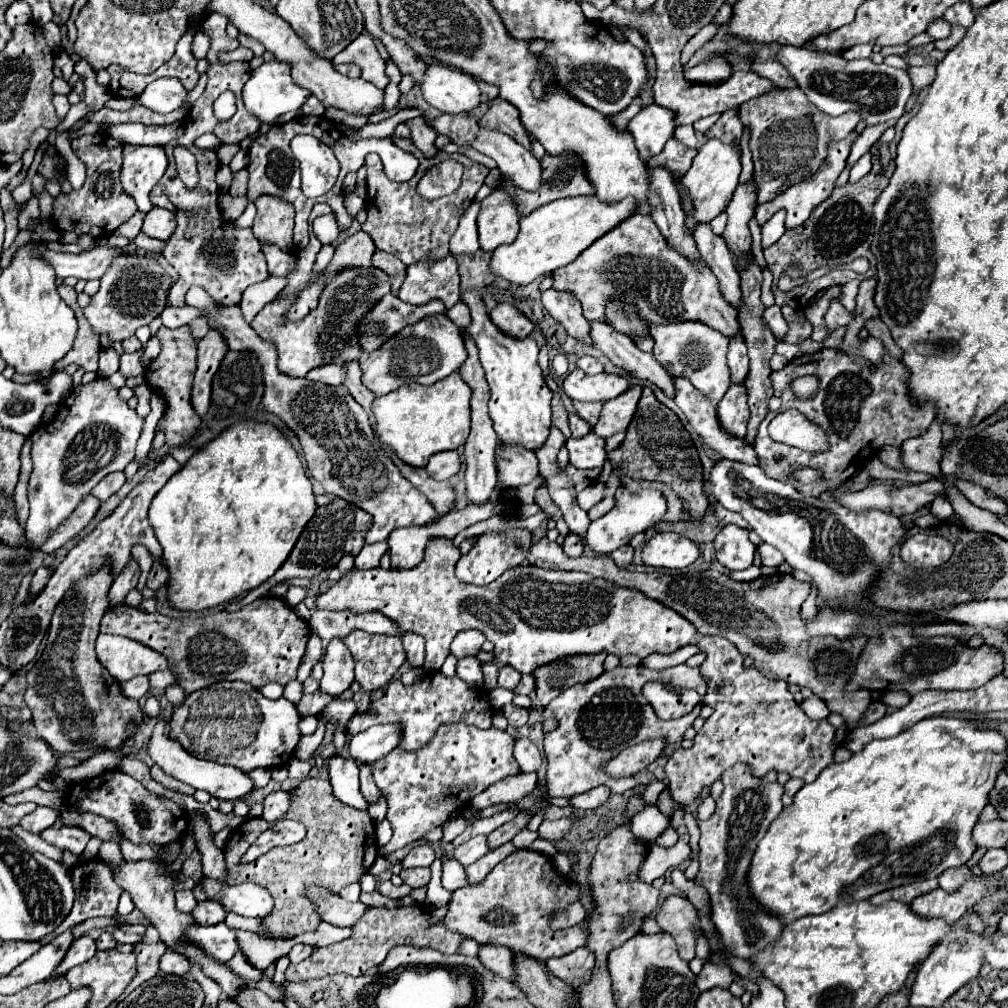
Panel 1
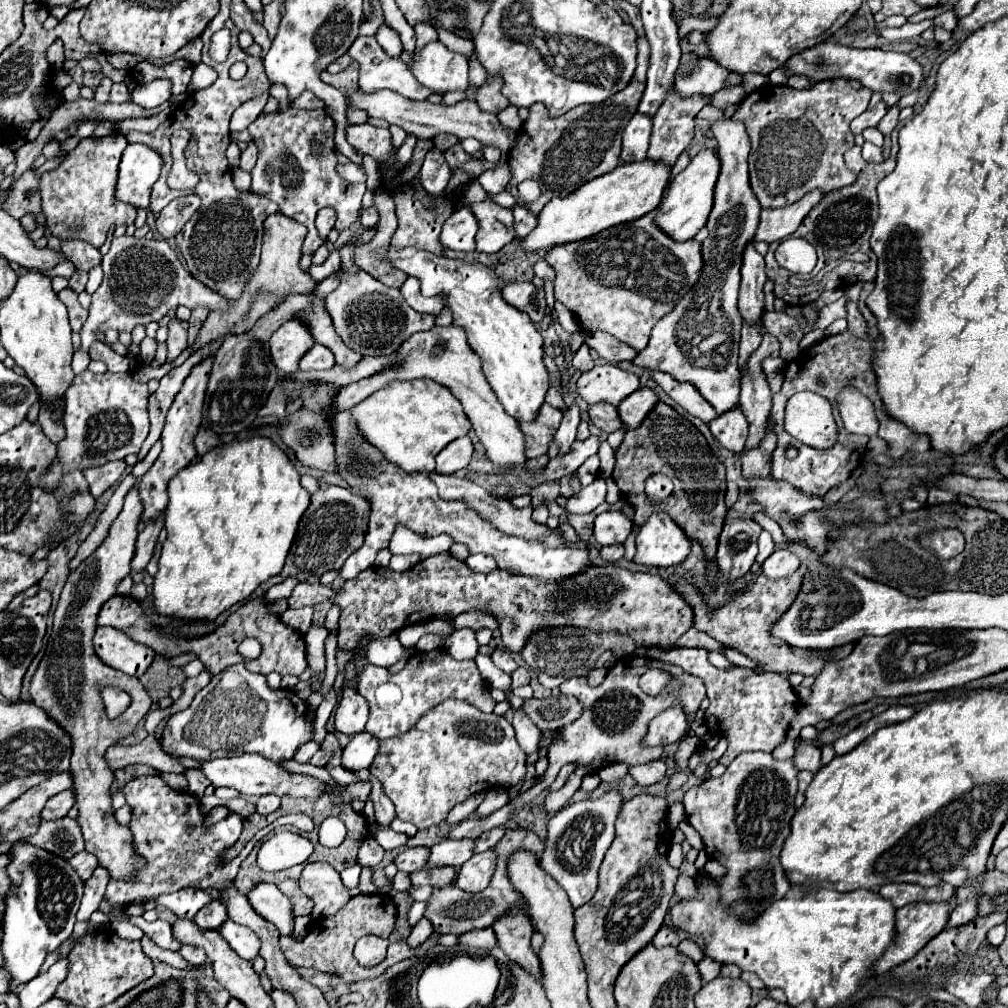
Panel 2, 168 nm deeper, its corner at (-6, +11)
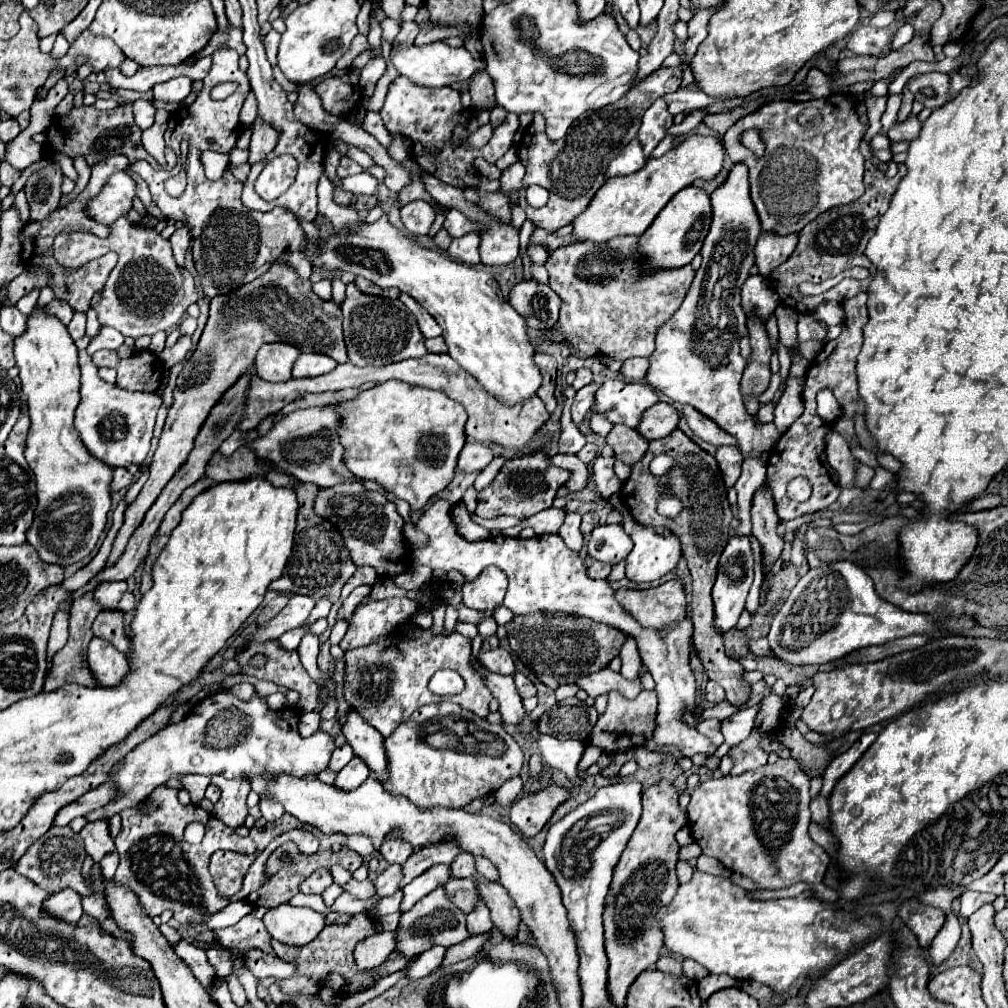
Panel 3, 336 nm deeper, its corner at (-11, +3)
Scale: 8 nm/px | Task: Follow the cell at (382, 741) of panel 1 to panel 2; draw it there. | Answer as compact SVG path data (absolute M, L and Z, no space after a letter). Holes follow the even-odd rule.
M360 731L352 737L352 741L344 747L342 765L350 771L360 771L372 765L372 759L380 751L380 739L368 731Z

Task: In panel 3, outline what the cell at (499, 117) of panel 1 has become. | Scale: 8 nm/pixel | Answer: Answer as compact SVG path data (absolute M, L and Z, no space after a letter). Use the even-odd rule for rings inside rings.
M477 71L469 81L469 93L473 99L473 109L489 109L495 103L493 97L493 81L487 71Z

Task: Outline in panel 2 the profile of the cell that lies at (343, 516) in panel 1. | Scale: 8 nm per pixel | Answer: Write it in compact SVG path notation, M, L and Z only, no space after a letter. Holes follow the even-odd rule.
M322 485L322 489L312 495L310 507L306 509L298 525L296 541L292 543L284 569L278 575L264 581L260 589L268 591L272 585L284 581L284 577L288 575L298 577L302 581L310 575L322 575L326 571L340 569L344 561L348 559L348 555L362 545L364 533L368 529L368 513L370 513L370 505L364 497L354 495L350 489L344 489L344 487Z

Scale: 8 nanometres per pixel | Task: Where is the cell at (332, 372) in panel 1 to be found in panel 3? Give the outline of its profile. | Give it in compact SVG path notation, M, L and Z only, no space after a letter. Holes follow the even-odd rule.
M313 353L313 355L299 355L299 359L293 365L293 377L317 377L333 371L337 367L337 361L331 357Z

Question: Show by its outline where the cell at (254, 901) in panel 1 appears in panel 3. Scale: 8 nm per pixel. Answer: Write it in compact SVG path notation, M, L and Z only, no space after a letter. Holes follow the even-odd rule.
M279 905L267 911L263 923L273 939L291 947L301 947L321 933L325 927L325 915L309 907Z

